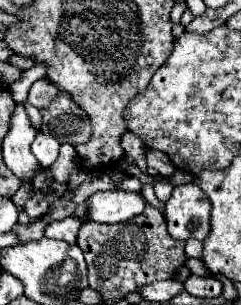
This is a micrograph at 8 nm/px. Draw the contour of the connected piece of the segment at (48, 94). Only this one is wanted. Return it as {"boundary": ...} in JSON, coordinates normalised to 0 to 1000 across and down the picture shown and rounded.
{"boundary":[[[170,256],[170,262],[137,269],[137,282],[120,295],[120,315],[112,315],[112,334],[137,341],[145,354],[178,361],[178,354],[195,354],[245,315],[245,302],[253,295],[203,256]]]}

